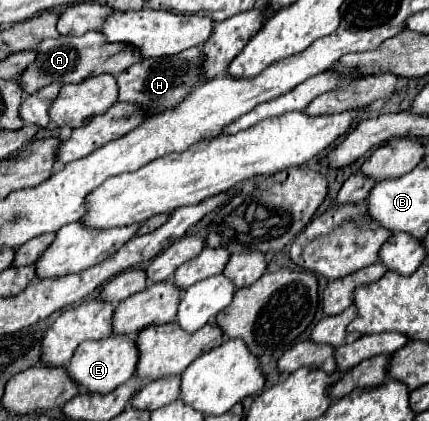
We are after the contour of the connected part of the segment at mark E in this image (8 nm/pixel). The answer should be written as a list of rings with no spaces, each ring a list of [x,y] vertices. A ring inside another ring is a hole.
[[[108,336],[104,340],[84,340],[68,362],[68,372],[74,382],[86,392],[112,392],[136,372],[136,336]]]

